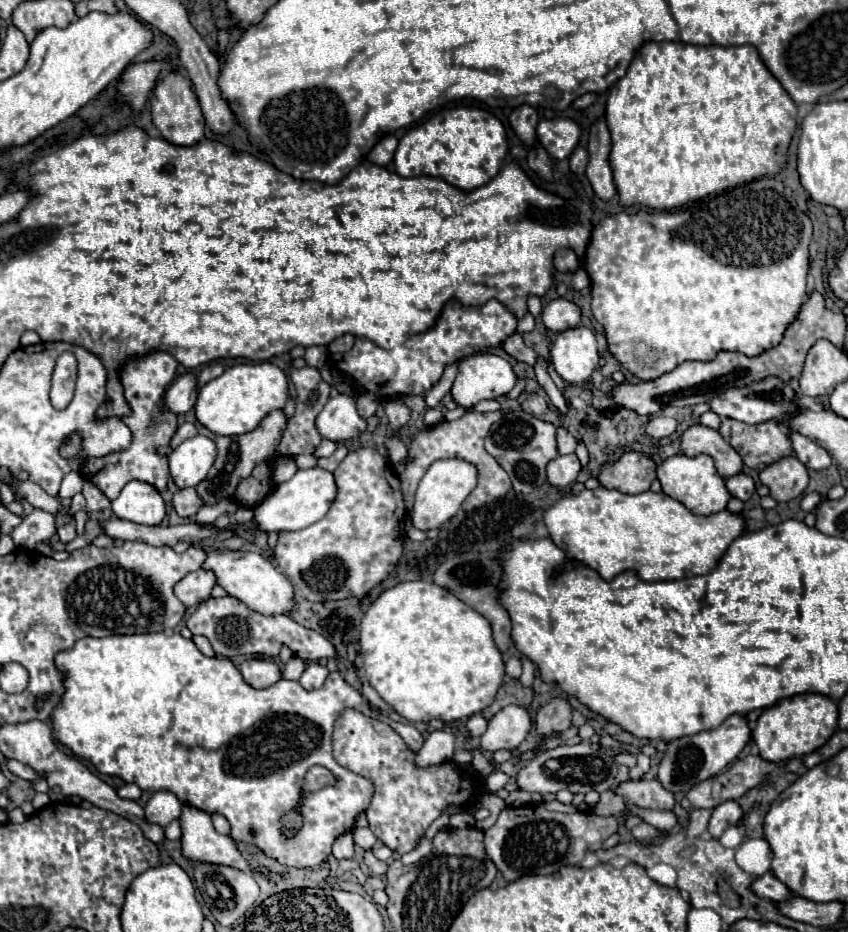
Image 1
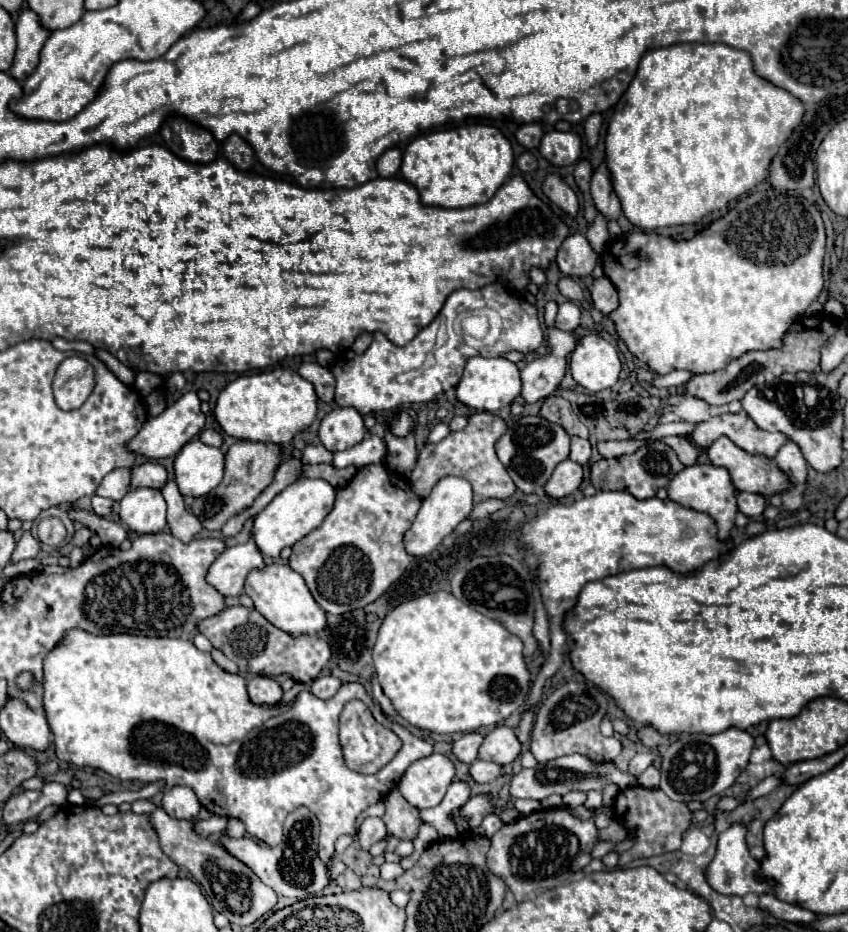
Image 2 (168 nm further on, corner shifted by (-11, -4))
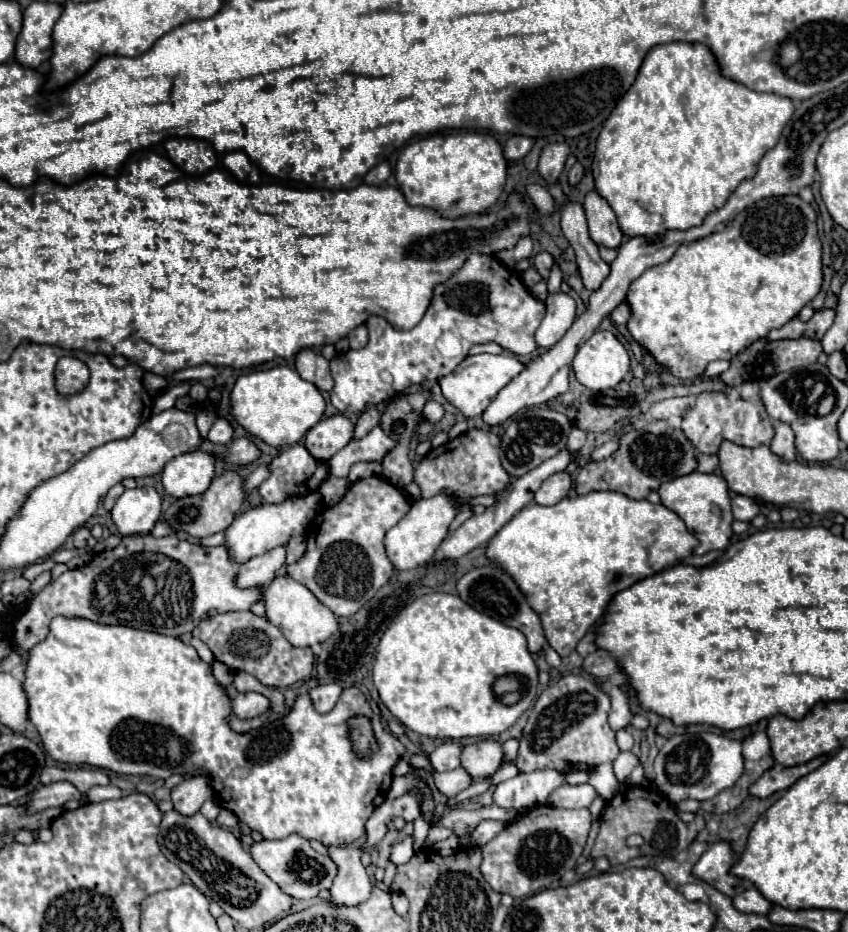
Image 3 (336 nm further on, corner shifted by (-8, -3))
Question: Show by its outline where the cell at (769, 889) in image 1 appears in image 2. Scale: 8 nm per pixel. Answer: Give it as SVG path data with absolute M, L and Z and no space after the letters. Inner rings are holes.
M733 824L725 832L719 834L717 854L711 860L711 864L705 868L705 878L707 878L709 886L713 890L717 890L719 894L725 894L725 896L733 896L733 894L735 896L745 896L749 892L753 892L753 894L765 894L765 892L769 892L769 888L773 888L771 882L765 882L765 880L757 878L759 862L747 850L745 832L747 830L745 830L743 824Z

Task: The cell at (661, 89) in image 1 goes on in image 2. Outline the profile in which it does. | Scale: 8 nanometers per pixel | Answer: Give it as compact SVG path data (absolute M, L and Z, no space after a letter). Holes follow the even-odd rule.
M699 42L673 44L673 46L649 50L641 58L639 70L637 70L633 82L629 84L627 92L617 102L615 112L611 116L611 122L609 122L609 128L607 128L607 136L605 136L605 156L607 156L609 174L611 174L611 186L613 186L617 198L621 202L623 214L627 216L627 220L633 226L637 226L641 230L655 230L655 228L665 228L665 226L695 224L701 218L705 218L707 214L727 208L727 204L731 200L735 200L741 194L753 190L757 184L761 184L765 180L767 168L769 168L775 152L791 136L791 132L801 124L803 112L805 112L805 108L803 108L801 100L797 100L787 90L777 88L771 82L759 78L753 72L753 62L751 62L749 54L743 52L743 50L735 50L735 48L725 46L725 44L699 44Z

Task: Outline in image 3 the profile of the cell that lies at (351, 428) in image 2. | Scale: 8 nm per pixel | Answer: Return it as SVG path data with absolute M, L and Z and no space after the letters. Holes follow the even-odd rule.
M332 415L314 425L306 435L306 449L312 457L328 461L354 437L354 425L346 415Z

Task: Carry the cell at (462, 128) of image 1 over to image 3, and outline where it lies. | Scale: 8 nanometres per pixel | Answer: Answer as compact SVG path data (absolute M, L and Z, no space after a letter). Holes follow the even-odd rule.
M486 133L428 135L404 147L394 175L410 205L436 209L444 217L478 215L504 191L506 159L500 143Z

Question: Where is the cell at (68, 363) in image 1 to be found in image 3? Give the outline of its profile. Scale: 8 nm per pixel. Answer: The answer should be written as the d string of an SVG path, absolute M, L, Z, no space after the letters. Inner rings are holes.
M62 357L56 363L54 375L56 375L56 391L66 397L84 391L90 379L90 371L86 363L82 363L76 357Z

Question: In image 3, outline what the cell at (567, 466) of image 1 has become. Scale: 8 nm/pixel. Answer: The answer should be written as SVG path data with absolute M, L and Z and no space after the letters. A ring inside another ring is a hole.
M560 471L542 483L542 487L536 491L534 499L540 505L552 505L552 503L558 503L560 499L564 499L568 495L570 487L572 487L570 475L566 471Z

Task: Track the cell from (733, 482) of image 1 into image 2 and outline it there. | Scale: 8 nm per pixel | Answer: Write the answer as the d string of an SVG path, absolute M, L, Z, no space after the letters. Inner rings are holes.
M737 492L737 506L739 512L743 512L747 518L759 518L765 510L765 498L761 494Z

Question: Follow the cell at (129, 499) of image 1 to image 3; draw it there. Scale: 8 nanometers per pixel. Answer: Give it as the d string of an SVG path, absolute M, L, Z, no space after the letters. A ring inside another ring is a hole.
M154 487L126 489L112 509L112 519L122 535L150 533L160 519L160 495Z

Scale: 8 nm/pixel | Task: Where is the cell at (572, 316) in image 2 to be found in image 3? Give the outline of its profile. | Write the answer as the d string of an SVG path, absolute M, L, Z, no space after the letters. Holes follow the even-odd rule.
M566 293L548 295L546 299L546 315L542 319L542 325L536 331L536 343L538 347L552 347L552 343L560 341L562 335L568 331L568 327L576 319L576 303Z

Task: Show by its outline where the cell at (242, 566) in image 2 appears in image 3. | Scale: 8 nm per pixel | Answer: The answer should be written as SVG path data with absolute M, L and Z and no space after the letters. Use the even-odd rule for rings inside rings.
M276 547L260 557L252 557L246 563L240 563L234 583L236 587L242 589L268 585L284 563L286 563L286 547Z

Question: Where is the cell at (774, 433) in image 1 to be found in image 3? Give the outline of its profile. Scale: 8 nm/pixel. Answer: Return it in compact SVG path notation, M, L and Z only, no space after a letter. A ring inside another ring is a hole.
M700 393L696 397L696 405L686 413L682 421L682 431L700 453L716 453L720 441L724 439L742 447L770 445L774 439L772 419L766 415L760 401L730 401L724 393Z

